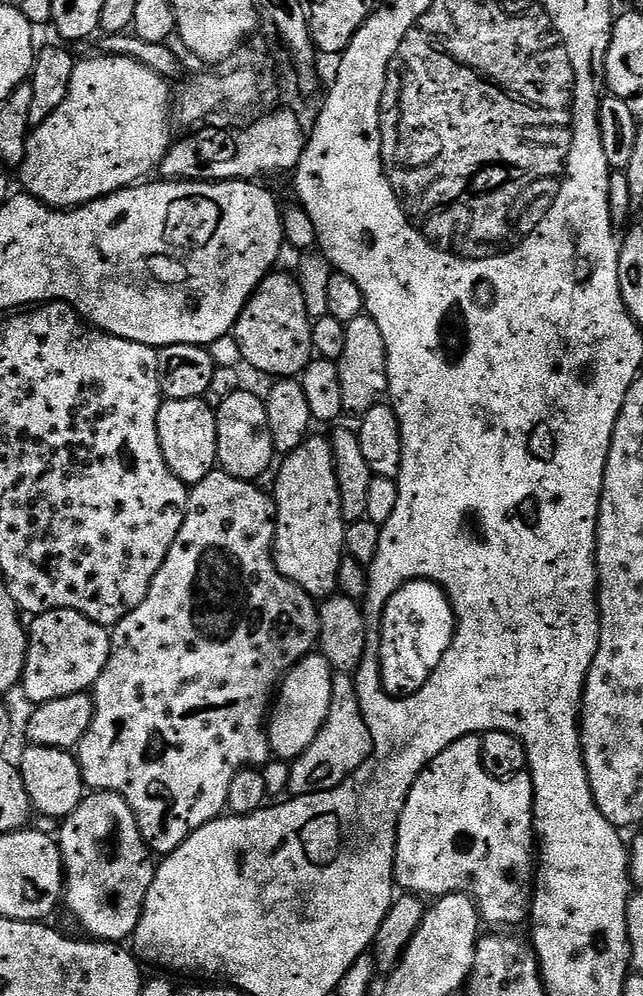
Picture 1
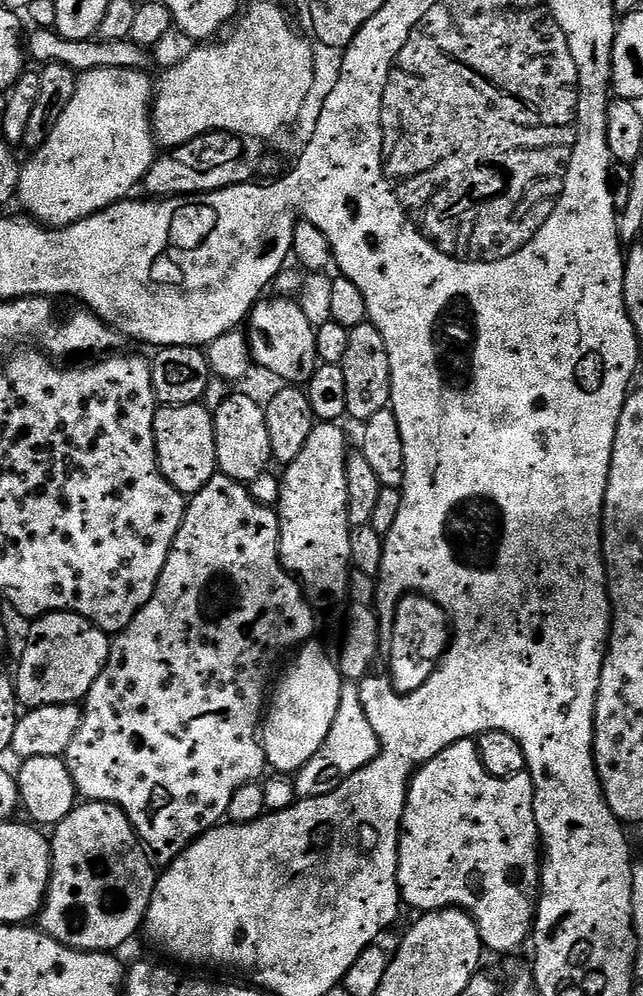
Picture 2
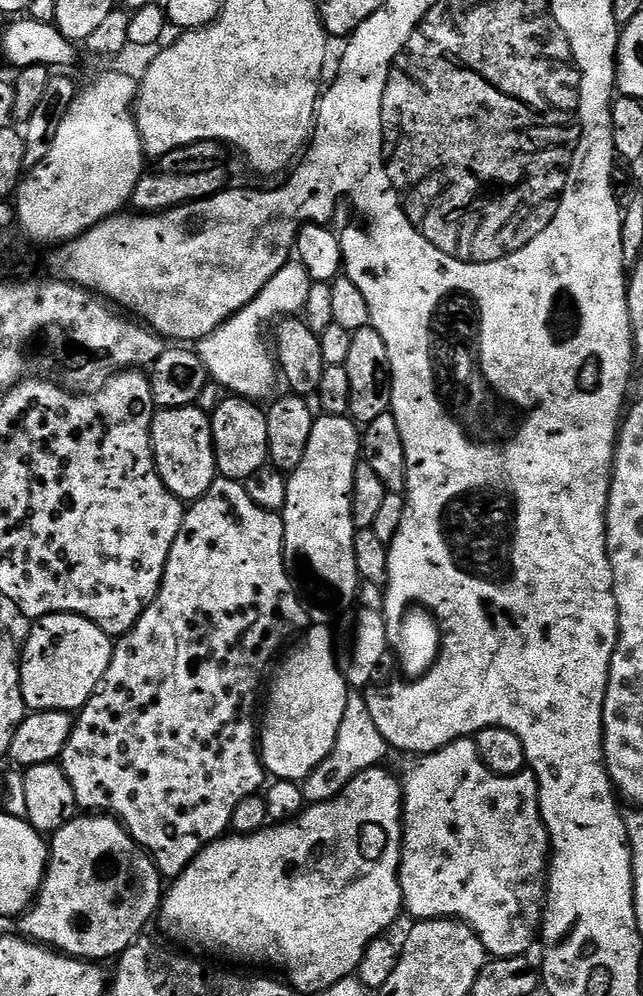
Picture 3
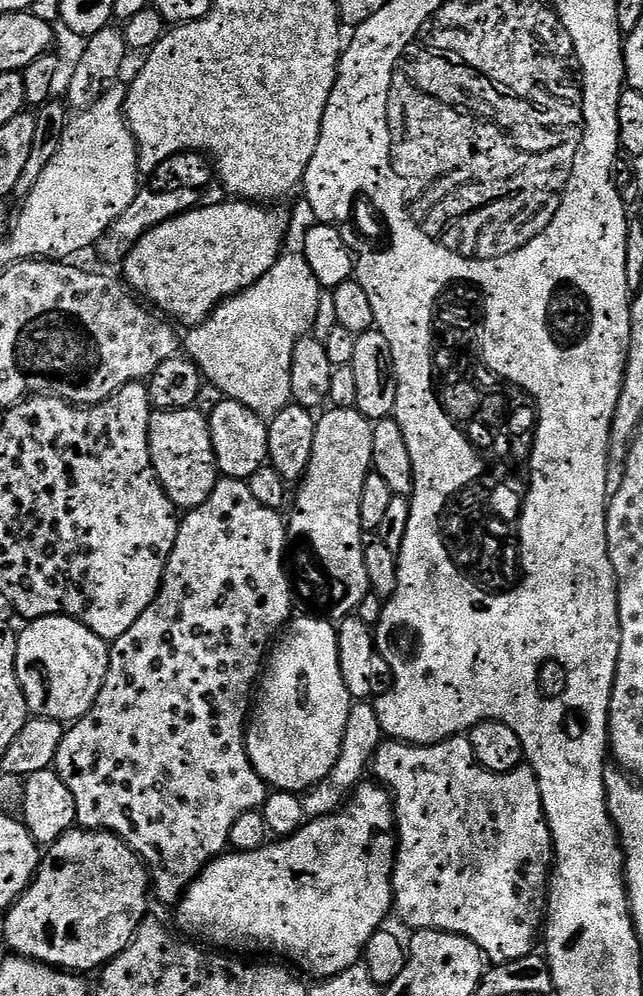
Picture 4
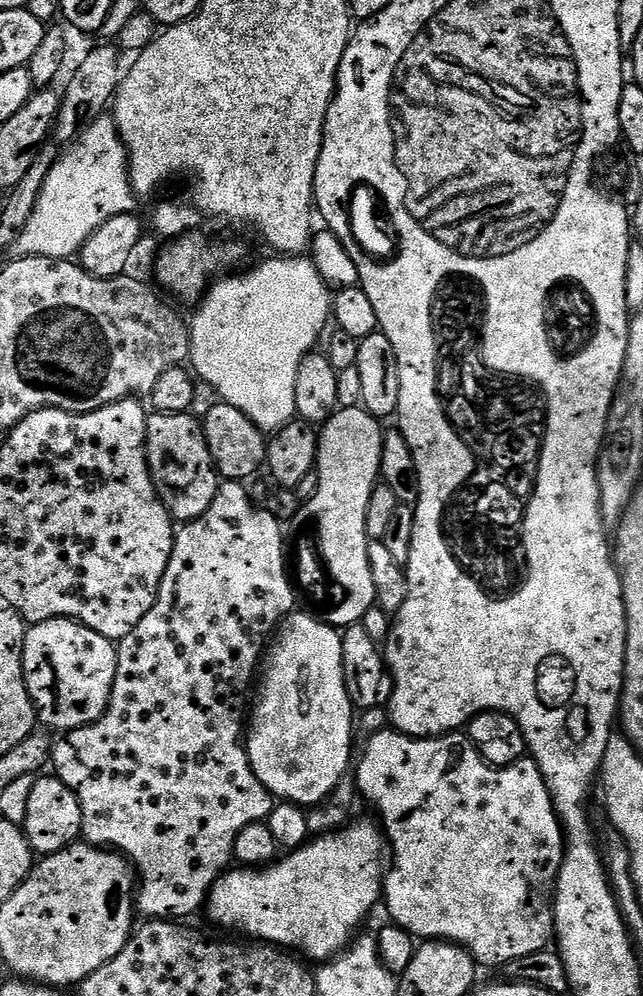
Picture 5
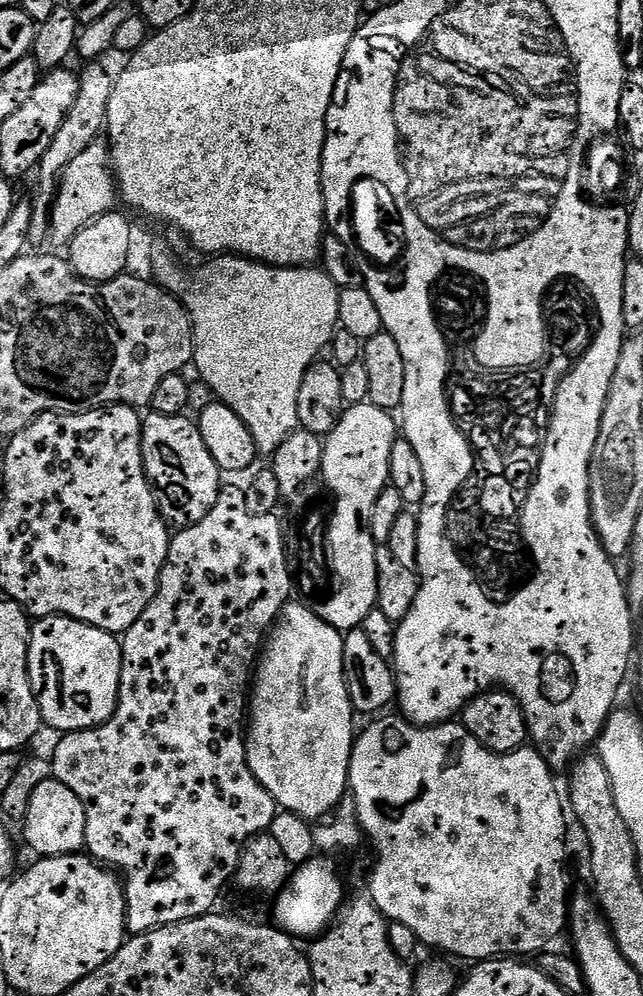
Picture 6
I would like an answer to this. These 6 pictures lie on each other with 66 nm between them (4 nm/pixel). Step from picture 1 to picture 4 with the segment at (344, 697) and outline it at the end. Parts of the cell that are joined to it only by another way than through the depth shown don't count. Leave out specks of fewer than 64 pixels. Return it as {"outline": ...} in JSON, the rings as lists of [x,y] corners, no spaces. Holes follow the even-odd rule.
{"outline":[[[353,703],[350,718],[346,722],[346,734],[342,738],[342,754],[338,754],[338,762],[334,762],[334,770],[330,770],[330,774],[326,774],[326,778],[322,778],[320,784],[316,784],[303,793],[302,810],[305,817],[329,816],[332,812],[340,811],[348,797],[360,787],[365,779],[372,758],[376,755],[376,749],[380,747],[384,739],[385,734],[378,722],[375,703]]]}

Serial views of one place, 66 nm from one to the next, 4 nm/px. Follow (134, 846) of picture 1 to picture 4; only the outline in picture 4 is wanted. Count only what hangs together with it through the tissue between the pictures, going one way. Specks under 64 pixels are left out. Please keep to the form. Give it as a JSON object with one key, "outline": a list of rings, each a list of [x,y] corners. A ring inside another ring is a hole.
{"outline":[[[77,826],[47,845],[32,885],[7,909],[4,940],[15,955],[28,960],[39,960],[73,974],[95,973],[134,938],[140,923],[149,915],[148,896],[150,900],[148,866],[121,836]]]}

